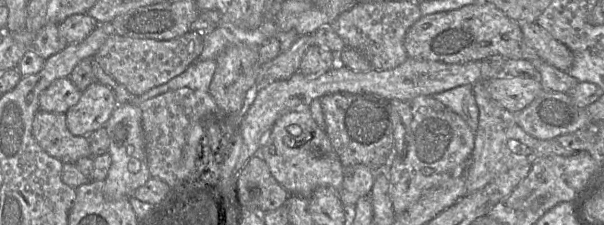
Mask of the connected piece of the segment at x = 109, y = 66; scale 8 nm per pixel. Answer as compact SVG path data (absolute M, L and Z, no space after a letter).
M188 31L182 36L166 41L114 34L99 48L93 59L118 84L123 85L130 93L140 96L186 71L198 60L202 49L203 34L197 31Z

